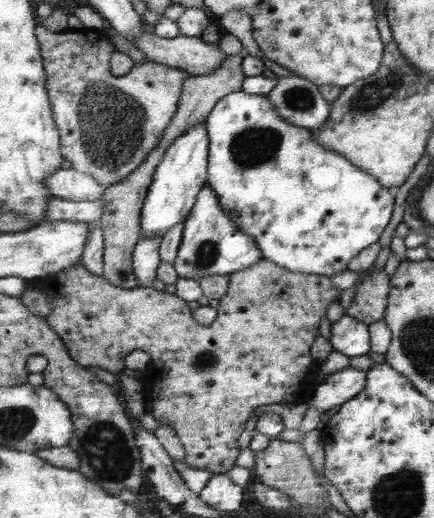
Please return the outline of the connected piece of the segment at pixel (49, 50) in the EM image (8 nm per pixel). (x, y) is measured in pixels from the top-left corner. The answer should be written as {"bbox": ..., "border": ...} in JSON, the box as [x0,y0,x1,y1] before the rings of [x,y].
{"bbox":[36,23,189,187],"border":[[[40,23],[36,33],[44,57],[47,76],[45,87],[48,89],[48,100],[52,106],[52,118],[60,134],[61,156],[70,163],[71,168],[93,176],[93,179],[106,187],[120,182],[156,149],[160,135],[176,113],[183,83],[189,77],[188,72],[146,61],[141,64],[133,63],[126,74],[113,77],[111,73],[107,73],[105,39],[99,39],[93,45],[75,47],[75,61],[71,61],[73,33],[53,33],[47,31]]]}

